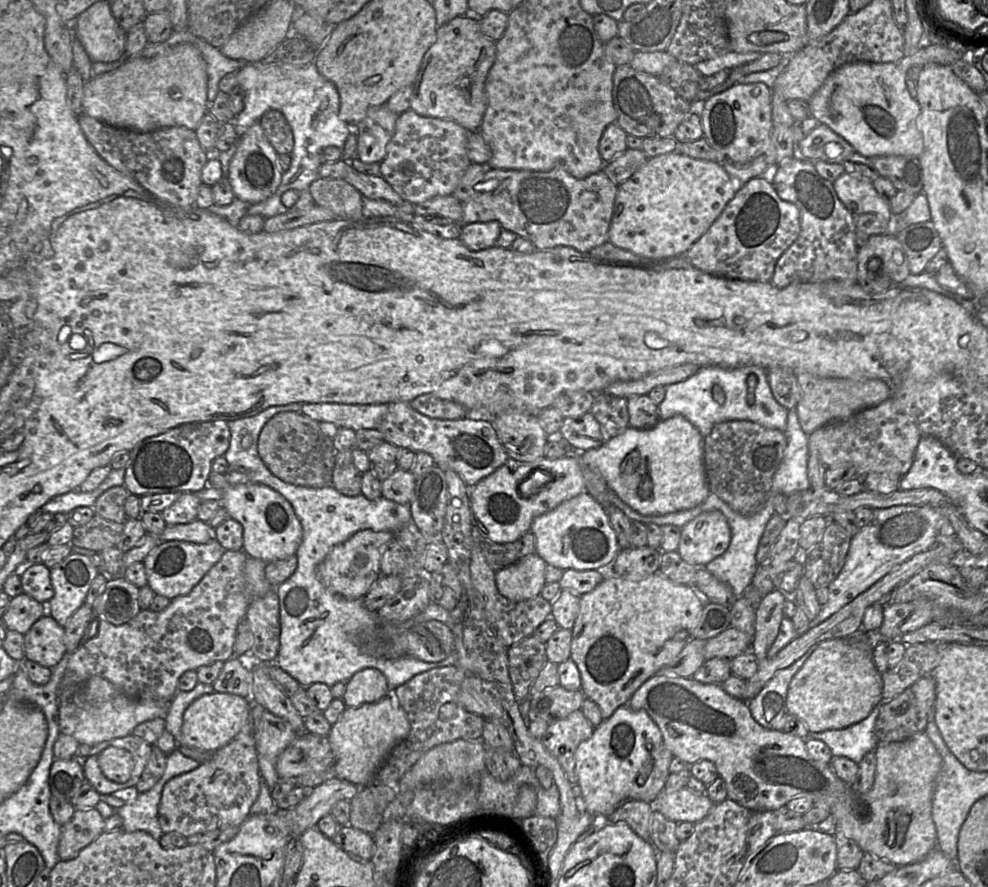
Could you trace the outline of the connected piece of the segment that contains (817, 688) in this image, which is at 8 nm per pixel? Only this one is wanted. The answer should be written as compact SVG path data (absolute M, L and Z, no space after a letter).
M871 638L869 641L828 639L819 643L789 684L785 703L787 712L798 718L810 733L844 729L865 719L883 702L883 680L873 663L873 649Z

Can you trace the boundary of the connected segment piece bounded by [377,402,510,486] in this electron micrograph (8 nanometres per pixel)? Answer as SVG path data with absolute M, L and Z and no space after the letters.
M392 402L388 404L388 410L377 429L382 432L386 442L414 452L422 451L430 454L435 464L444 472L448 469L455 471L468 486L475 486L480 480L510 461L491 421L467 417L451 420L431 418L412 408L408 402Z

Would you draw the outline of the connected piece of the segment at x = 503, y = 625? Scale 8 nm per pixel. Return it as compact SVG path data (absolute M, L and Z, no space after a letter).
M476 524L472 527L472 548L470 560L471 580L475 589L481 594L484 600L485 617L496 629L496 632L506 647L534 634L538 626L551 615L551 603L541 595L534 598L512 602L505 598L497 589L495 581L495 571L488 565L483 551L483 536Z

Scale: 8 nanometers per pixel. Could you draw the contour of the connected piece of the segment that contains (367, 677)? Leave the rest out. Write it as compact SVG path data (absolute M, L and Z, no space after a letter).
M365 668L347 681L342 700L346 707L359 707L365 703L378 702L389 694L392 693L384 674L375 668Z

